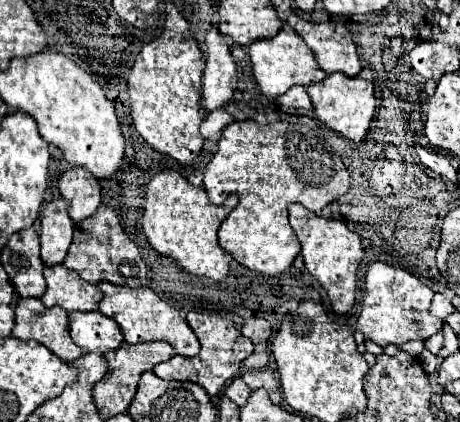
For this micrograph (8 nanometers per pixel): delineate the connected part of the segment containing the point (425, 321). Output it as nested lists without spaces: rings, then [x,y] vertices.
[[[373,263],[367,271],[365,301],[357,319],[357,329],[379,347],[385,347],[389,343],[401,345],[405,341],[427,341],[443,325],[441,319],[429,313],[429,303],[433,295],[435,293],[425,283],[421,283],[405,269],[385,263]]]

